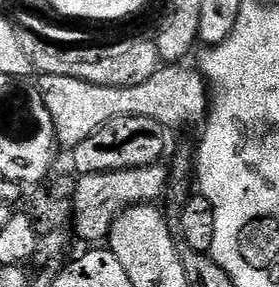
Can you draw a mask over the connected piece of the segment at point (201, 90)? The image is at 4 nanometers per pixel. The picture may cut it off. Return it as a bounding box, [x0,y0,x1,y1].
[37,64,209,152]

